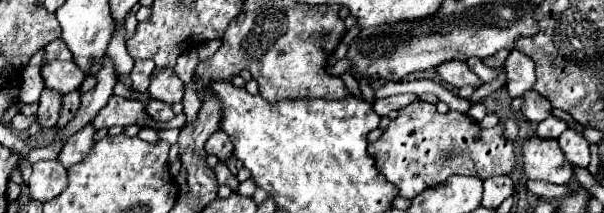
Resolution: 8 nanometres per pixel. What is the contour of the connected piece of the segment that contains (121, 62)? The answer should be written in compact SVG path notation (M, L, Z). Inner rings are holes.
M117 23L117 28L115 37L109 41L105 57L111 59L115 73L123 77L123 75L129 75L129 71L133 69L133 59L129 57L127 49L125 49L125 25Z

